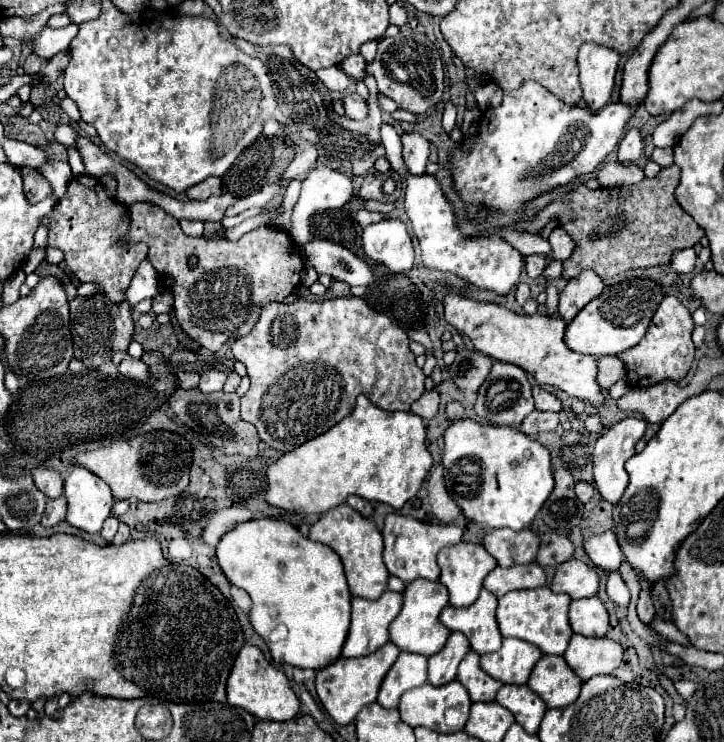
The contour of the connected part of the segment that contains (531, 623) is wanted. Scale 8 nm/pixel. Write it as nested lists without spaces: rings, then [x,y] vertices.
[[[545,585],[537,589],[511,591],[511,595],[503,595],[499,599],[499,607],[497,607],[497,623],[499,623],[501,635],[529,641],[549,655],[563,655],[569,643],[569,637],[573,633],[567,619],[569,603],[571,599],[567,595],[553,593]]]

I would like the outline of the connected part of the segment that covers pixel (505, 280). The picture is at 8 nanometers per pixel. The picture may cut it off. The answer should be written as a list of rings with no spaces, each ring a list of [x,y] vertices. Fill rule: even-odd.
[[[391,125],[381,127],[381,139],[387,149],[387,161],[391,167],[401,173],[407,179],[407,191],[405,191],[405,211],[413,223],[413,231],[419,239],[421,247],[421,259],[425,267],[441,269],[441,271],[451,271],[457,273],[459,277],[467,279],[479,289],[489,289],[499,295],[509,293],[509,289],[519,283],[519,273],[521,273],[521,253],[513,249],[505,239],[501,237],[479,237],[479,239],[463,239],[461,231],[457,227],[453,207],[445,201],[443,191],[439,187],[439,181],[433,175],[421,175],[415,177],[403,167],[403,159],[399,155],[401,143],[399,135]]]

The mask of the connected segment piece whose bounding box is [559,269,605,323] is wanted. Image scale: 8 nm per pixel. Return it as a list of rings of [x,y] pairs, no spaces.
[[[583,269],[575,279],[571,279],[559,297],[559,315],[563,321],[571,321],[591,299],[599,297],[605,289],[603,279],[593,269]]]

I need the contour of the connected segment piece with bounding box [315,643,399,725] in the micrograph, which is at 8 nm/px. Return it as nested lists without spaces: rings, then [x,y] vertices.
[[[385,643],[379,651],[375,651],[371,655],[355,657],[355,659],[341,657],[335,663],[327,665],[325,669],[317,671],[317,677],[315,677],[317,695],[319,695],[321,703],[323,703],[323,707],[329,711],[329,715],[339,725],[351,723],[357,717],[361,707],[377,701],[377,691],[381,687],[381,681],[387,675],[387,671],[391,669],[391,665],[395,663],[397,655],[399,655],[399,649],[393,643]]]

